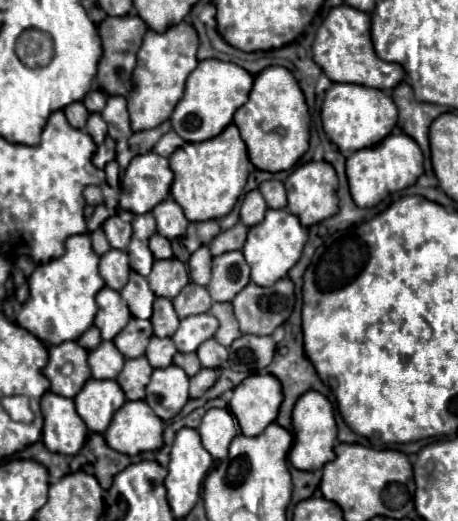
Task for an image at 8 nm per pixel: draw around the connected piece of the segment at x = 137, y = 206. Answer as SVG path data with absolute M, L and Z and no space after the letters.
M150 151L136 155L124 173L120 207L130 213L148 213L170 197L172 171L168 159Z

